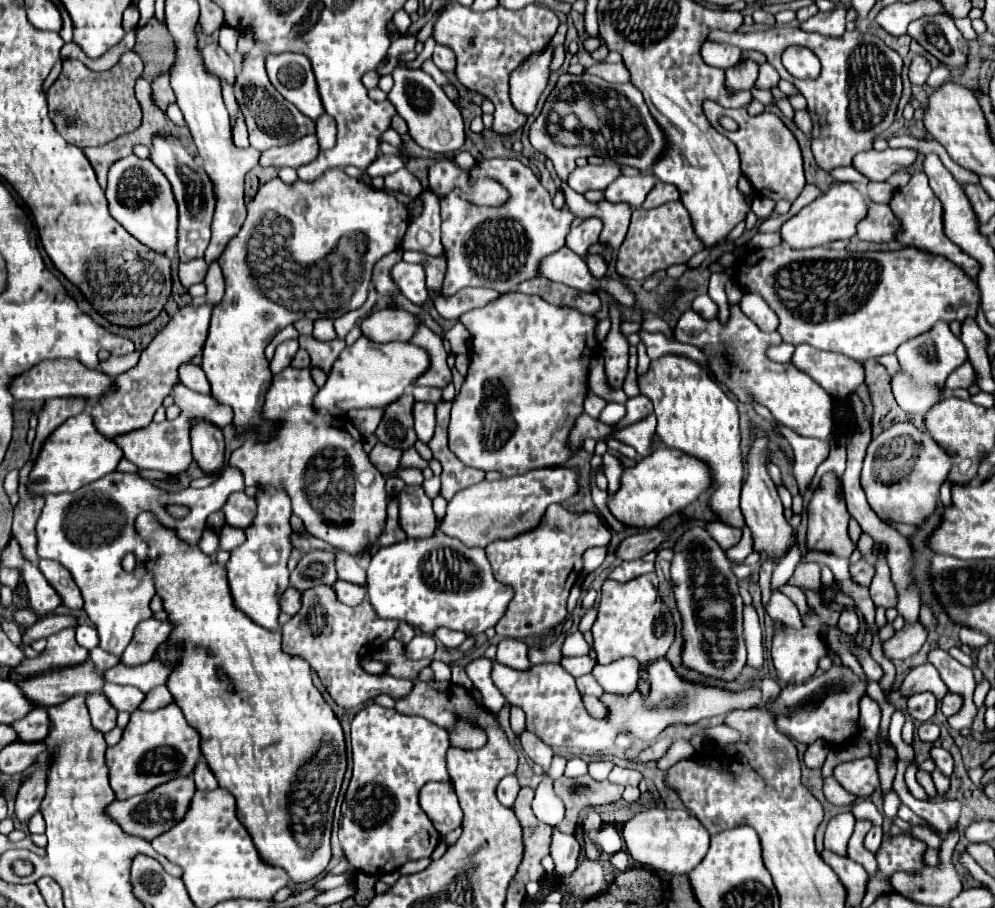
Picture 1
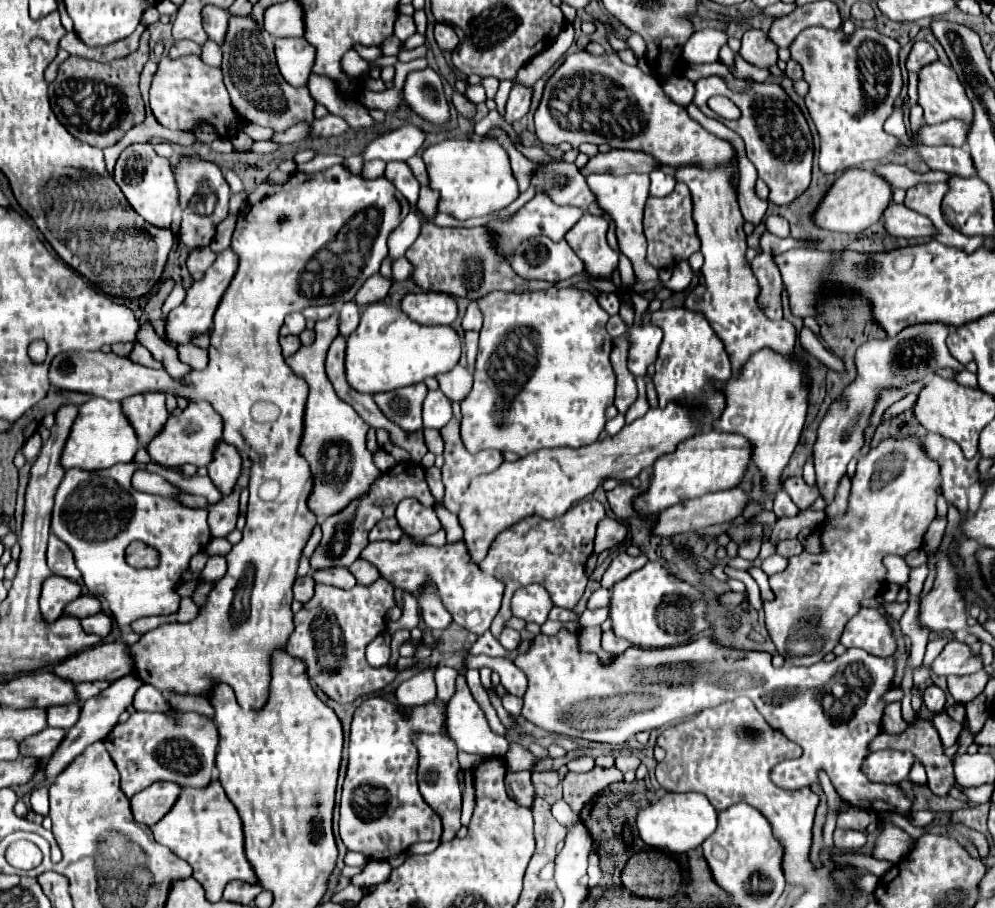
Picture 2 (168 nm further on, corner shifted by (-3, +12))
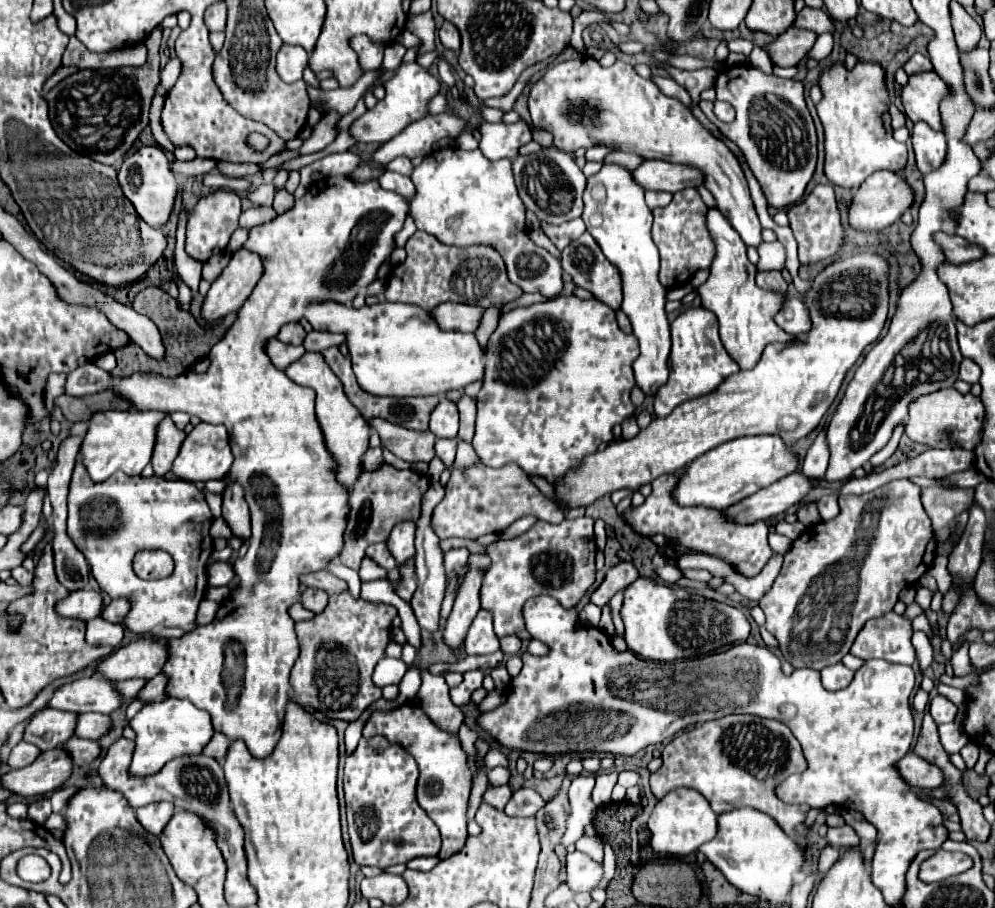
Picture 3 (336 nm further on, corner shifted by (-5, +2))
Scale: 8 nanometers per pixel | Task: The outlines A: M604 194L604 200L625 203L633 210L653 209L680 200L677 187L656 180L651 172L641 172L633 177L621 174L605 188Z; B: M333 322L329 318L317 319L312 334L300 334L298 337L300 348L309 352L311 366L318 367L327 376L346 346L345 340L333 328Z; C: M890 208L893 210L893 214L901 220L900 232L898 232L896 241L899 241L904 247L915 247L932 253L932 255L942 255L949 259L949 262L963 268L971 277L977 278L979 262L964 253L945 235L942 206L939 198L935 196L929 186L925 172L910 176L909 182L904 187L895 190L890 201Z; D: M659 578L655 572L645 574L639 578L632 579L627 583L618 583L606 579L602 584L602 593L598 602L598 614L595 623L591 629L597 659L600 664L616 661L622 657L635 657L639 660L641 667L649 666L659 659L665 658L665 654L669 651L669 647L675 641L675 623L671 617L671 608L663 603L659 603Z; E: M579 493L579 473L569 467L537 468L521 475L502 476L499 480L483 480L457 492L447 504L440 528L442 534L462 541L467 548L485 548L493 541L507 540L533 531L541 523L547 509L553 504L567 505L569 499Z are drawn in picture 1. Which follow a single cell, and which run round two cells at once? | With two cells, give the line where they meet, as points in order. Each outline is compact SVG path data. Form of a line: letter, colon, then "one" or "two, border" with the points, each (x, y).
A: two, border (656, 180), (646, 194), (642, 207)
B: two, border (311, 336), (321, 341), (332, 340), (338, 337)
C: one
D: one
E: one

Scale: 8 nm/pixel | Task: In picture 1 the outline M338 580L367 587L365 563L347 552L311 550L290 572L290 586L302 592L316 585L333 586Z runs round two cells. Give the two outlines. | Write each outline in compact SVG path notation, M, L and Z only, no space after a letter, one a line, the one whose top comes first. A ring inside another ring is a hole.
M311 550L302 554L293 572L290 572L290 586L304 592L316 585L330 585L338 581L336 569L337 551Z
M337 551L336 569L338 580L367 587L365 563L359 561L357 556L352 556L347 552Z

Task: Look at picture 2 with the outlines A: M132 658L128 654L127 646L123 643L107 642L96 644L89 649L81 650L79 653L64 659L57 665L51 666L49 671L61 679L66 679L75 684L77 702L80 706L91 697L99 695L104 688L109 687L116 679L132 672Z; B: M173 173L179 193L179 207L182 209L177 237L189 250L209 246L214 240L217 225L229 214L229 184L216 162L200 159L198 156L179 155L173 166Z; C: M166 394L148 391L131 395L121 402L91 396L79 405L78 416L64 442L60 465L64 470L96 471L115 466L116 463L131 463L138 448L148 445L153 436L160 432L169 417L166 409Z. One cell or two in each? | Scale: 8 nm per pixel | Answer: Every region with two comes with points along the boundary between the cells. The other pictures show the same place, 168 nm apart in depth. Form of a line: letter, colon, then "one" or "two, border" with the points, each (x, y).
A: two, border (75, 684), (92, 680), (105, 680), (108, 684)
B: one
C: two, border (121, 402), (123, 415), (135, 432), (136, 438), (141, 445)

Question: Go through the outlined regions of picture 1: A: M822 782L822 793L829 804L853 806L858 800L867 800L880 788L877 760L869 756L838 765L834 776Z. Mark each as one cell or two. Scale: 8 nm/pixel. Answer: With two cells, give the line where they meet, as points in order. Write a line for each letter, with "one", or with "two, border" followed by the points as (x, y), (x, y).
A: two, border (834, 776), (843, 787), (853, 792), (859, 799)

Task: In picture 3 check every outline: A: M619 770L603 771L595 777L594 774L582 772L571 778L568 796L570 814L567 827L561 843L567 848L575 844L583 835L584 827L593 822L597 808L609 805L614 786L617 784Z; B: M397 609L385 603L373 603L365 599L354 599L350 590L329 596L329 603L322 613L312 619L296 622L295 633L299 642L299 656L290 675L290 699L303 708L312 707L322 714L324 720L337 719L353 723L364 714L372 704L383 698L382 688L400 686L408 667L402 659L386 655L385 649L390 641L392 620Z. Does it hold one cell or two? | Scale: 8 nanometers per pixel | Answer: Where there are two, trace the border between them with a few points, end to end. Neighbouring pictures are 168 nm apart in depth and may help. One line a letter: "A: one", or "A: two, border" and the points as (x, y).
A: two, border (595, 777), (594, 785), (591, 789), (591, 800), (597, 807)
B: two, border (387, 656), (375, 665), (372, 672), (372, 681), (381, 688)

